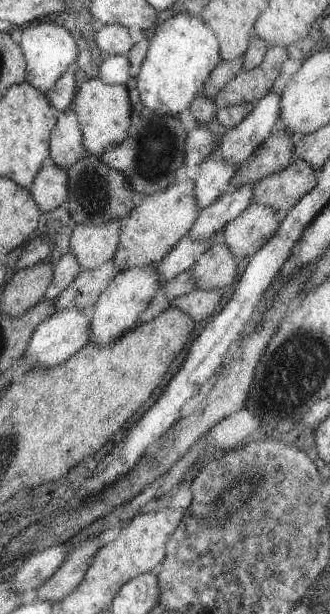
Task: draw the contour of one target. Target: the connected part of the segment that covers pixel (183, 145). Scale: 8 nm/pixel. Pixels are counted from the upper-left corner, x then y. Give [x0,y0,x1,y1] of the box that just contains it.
[99,107,213,197]

